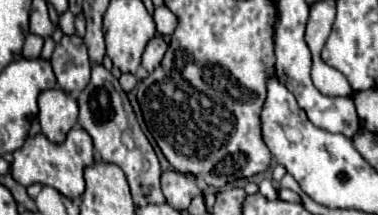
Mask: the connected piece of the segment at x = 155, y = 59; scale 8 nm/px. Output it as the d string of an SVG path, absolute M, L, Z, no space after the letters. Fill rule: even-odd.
M157 34L157 36L147 44L147 48L145 48L145 52L143 52L143 62L141 62L143 68L145 68L147 72L153 72L153 68L159 66L159 62L161 62L165 50L167 50L167 42L163 40L161 34Z

